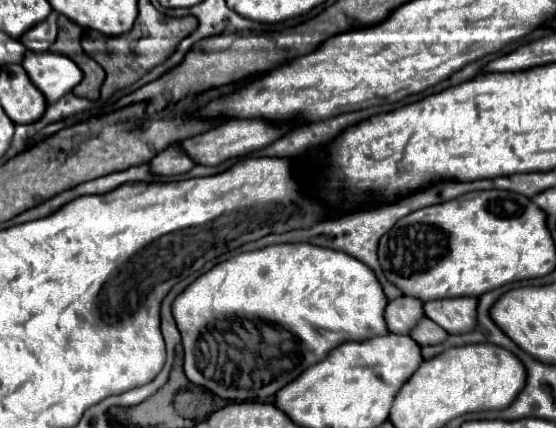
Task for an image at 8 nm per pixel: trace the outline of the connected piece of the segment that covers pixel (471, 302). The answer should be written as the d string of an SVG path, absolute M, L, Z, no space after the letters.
M455 297L425 303L425 315L447 333L469 333L477 325L477 297Z

